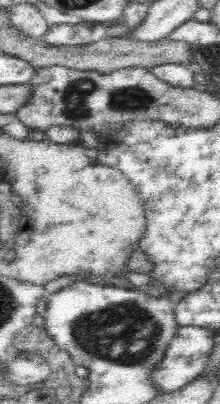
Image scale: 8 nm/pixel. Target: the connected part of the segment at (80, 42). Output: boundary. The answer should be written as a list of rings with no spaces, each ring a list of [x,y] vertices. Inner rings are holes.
[[[86,22],[56,24],[46,29],[44,40],[51,46],[85,46],[93,43],[92,24]]]

